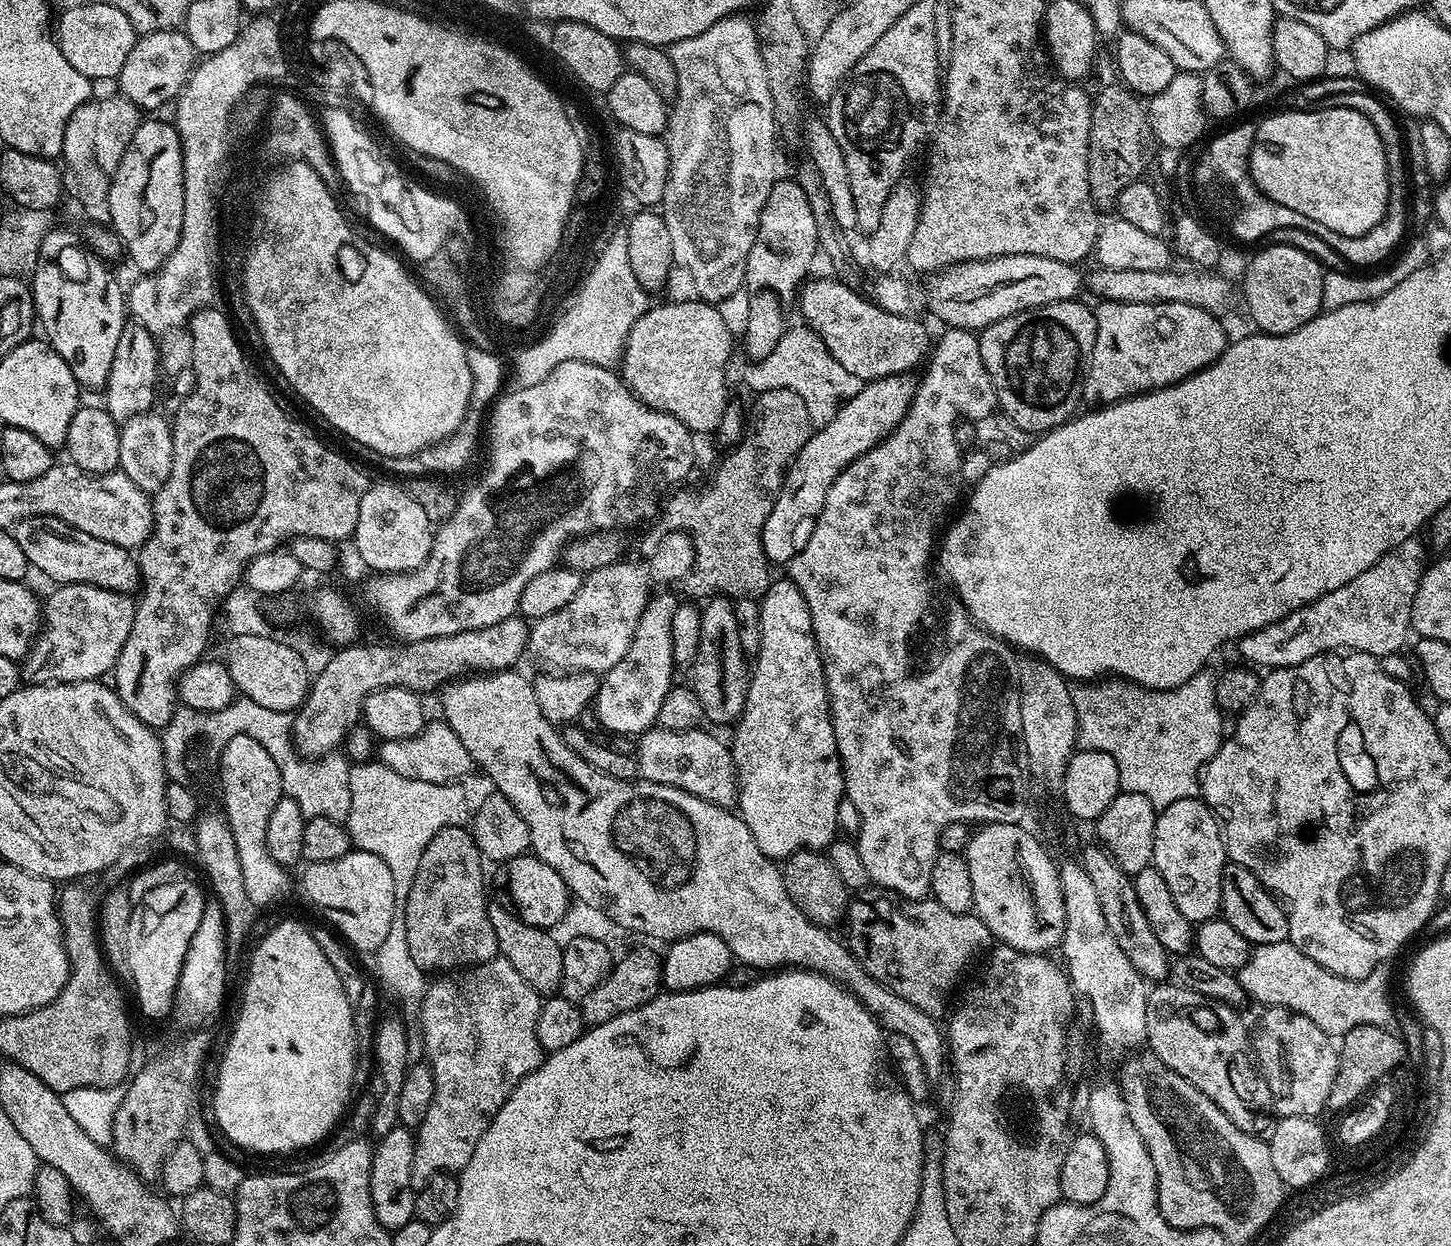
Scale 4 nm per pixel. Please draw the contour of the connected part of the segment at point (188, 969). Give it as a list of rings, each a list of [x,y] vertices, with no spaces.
[[[216,900],[207,901],[204,905],[202,920],[198,930],[187,947],[187,956],[183,960],[182,974],[179,976],[178,986],[175,990],[172,1011],[178,1014],[180,1028],[198,1026],[198,1022],[208,1016],[217,1015],[226,992],[225,968],[226,926],[221,906]]]

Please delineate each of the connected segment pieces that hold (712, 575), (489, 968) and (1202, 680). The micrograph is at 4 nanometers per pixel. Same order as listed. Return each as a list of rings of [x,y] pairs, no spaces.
[[[766,389],[756,398],[752,404],[752,413],[749,411],[746,416],[744,435],[729,451],[733,452],[715,465],[716,473],[712,476],[712,485],[709,488],[700,488],[697,492],[678,493],[668,505],[663,505],[662,515],[659,517],[661,526],[668,534],[686,533],[693,550],[692,569],[688,571],[686,585],[688,584],[694,595],[704,596],[703,598],[715,597],[717,594],[727,598],[759,598],[764,595],[770,583],[770,565],[762,550],[762,526],[780,492],[782,469],[795,457],[814,431],[806,403],[792,390]]]
[[[503,958],[488,960],[484,964],[474,964],[459,970],[452,970],[441,976],[444,976],[441,980],[436,980],[433,984],[431,981],[425,987],[424,995],[420,997],[418,1005],[420,1032],[424,1035],[424,1052],[428,1055],[426,1063],[432,1069],[436,1085],[434,1086],[434,1098],[430,1102],[430,1110],[426,1110],[426,1118],[414,1132],[416,1145],[414,1146],[412,1179],[416,1182],[429,1180],[430,1177],[439,1172],[458,1174],[464,1169],[466,1162],[470,1162],[470,1154],[474,1154],[474,1146],[478,1146],[478,1138],[482,1138],[482,1134],[490,1126],[490,1122],[496,1117],[498,1110],[506,1102],[506,1098],[510,1098],[510,1094],[519,1086],[520,1079],[528,1075],[529,1072],[538,1070],[538,1066],[546,1059],[544,1047],[538,1042],[538,1034],[536,1033],[542,997],[539,992],[534,991],[528,985],[526,978],[522,978],[522,974],[518,974],[518,970],[514,970],[514,966],[510,966],[508,960]]]
[[[1210,672],[1194,674],[1192,684],[1172,696],[1147,696],[1140,692],[1140,712],[1136,716],[1076,713],[1076,732],[1084,732],[1084,744],[1092,744],[1089,750],[1105,752],[1114,758],[1121,789],[1146,794],[1158,810],[1199,793],[1201,771],[1226,739],[1226,716],[1216,701],[1216,676]]]

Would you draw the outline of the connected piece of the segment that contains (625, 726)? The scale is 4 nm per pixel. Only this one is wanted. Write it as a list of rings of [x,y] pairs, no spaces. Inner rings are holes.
[[[660,590],[648,597],[648,602],[642,610],[642,616],[636,627],[634,638],[630,642],[630,650],[606,673],[603,673],[596,689],[594,709],[596,716],[600,719],[600,724],[604,728],[609,728],[612,732],[617,732],[620,736],[639,737],[641,732],[647,732],[658,721],[658,710],[662,706],[662,698],[666,698],[668,689],[673,687],[672,671],[672,619],[678,607],[678,600],[668,593],[668,590]]]

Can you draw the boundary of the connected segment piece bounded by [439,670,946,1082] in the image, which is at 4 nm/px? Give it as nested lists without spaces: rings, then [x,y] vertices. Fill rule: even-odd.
[[[516,670],[472,674],[467,678],[460,678],[455,682],[445,683],[442,691],[439,693],[439,695],[441,694],[440,704],[444,707],[442,718],[454,730],[454,734],[458,734],[458,738],[462,738],[462,746],[466,746],[466,750],[472,755],[473,765],[477,769],[481,768],[496,783],[493,784],[495,791],[504,795],[512,803],[514,810],[518,810],[518,814],[522,814],[522,818],[530,830],[530,838],[532,839],[531,851],[539,860],[554,866],[554,870],[558,870],[558,874],[566,882],[569,893],[577,901],[588,903],[590,906],[604,911],[610,918],[620,923],[621,926],[632,934],[644,931],[646,935],[653,936],[656,940],[671,942],[680,940],[683,936],[692,936],[695,932],[713,932],[715,936],[722,938],[722,942],[726,942],[726,946],[730,946],[733,957],[739,963],[741,960],[742,963],[749,964],[752,968],[780,970],[785,966],[791,966],[796,970],[811,970],[822,976],[828,976],[829,979],[843,984],[853,996],[857,996],[863,1002],[864,1009],[872,1013],[880,1021],[881,1025],[889,1026],[888,1024],[892,1024],[894,1031],[901,1032],[904,1035],[907,1043],[914,1046],[917,1056],[920,1057],[920,1064],[924,1068],[924,1073],[928,1075],[929,1081],[939,1081],[945,1075],[946,1036],[942,1031],[941,1025],[940,1028],[936,1025],[939,1024],[937,1017],[918,1010],[918,1006],[910,1006],[910,1002],[906,1002],[906,998],[898,998],[898,994],[894,994],[889,988],[882,986],[874,978],[870,978],[870,974],[866,974],[864,967],[852,957],[852,951],[848,949],[847,943],[840,941],[839,944],[828,933],[831,931],[827,927],[810,922],[806,918],[806,914],[802,914],[802,910],[798,910],[798,906],[794,906],[794,902],[786,894],[786,886],[784,885],[781,869],[773,861],[769,860],[768,857],[764,856],[762,850],[758,850],[758,842],[754,842],[750,830],[735,811],[720,808],[718,805],[706,802],[697,796],[689,796],[681,788],[666,786],[665,784],[655,784],[643,778],[619,780],[618,778],[607,776],[592,765],[588,765],[574,750],[570,750],[566,746],[561,733],[557,731],[552,721],[548,720],[540,712],[532,685],[533,683],[527,680],[526,677],[519,676]]]

